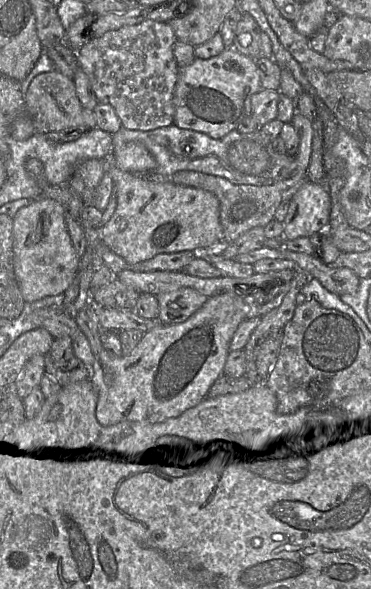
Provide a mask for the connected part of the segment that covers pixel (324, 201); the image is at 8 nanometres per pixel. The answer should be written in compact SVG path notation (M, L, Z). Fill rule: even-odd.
M306 181L289 201L283 223L283 238L309 238L326 230L331 212L331 197L323 183Z

